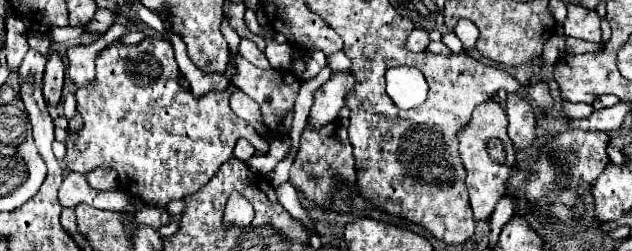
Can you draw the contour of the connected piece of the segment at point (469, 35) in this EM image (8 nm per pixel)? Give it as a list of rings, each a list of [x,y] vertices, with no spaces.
[[[461,19],[461,21],[457,23],[457,27],[455,27],[455,35],[461,39],[463,49],[469,51],[469,49],[475,47],[475,41],[477,41],[477,37],[479,37],[479,29],[475,27],[473,21]]]

